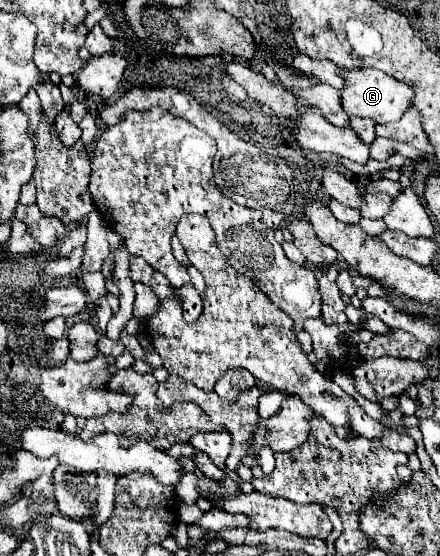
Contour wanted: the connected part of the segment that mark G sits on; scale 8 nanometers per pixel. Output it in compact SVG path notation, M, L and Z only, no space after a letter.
M357 69L357 71L343 71L345 75L345 87L341 91L343 109L347 115L355 117L369 117L381 125L401 119L401 115L413 107L413 89L409 85L395 81L395 77L389 77L387 73L381 73L377 69Z

